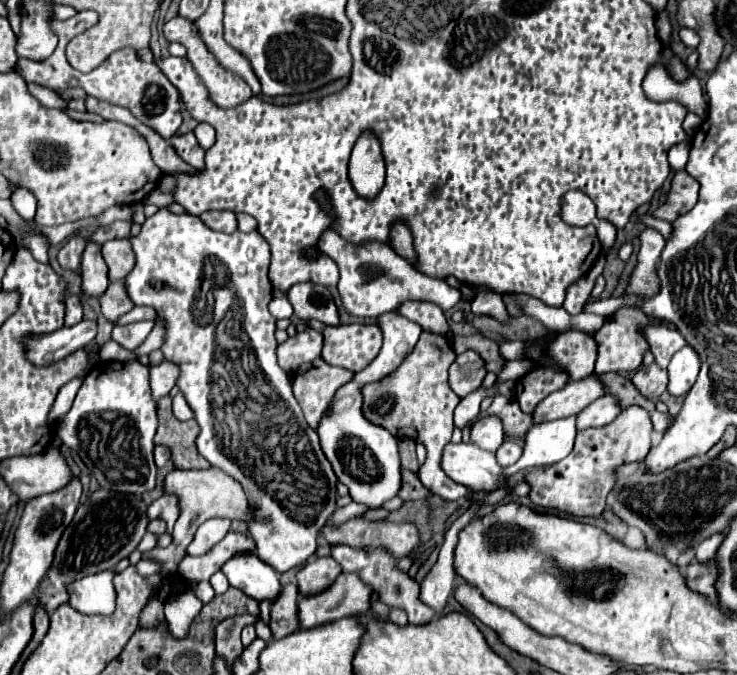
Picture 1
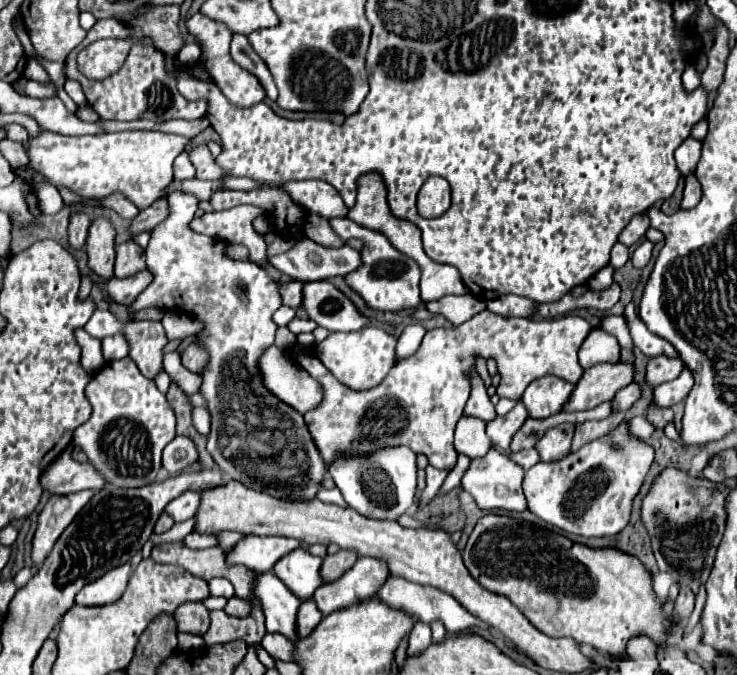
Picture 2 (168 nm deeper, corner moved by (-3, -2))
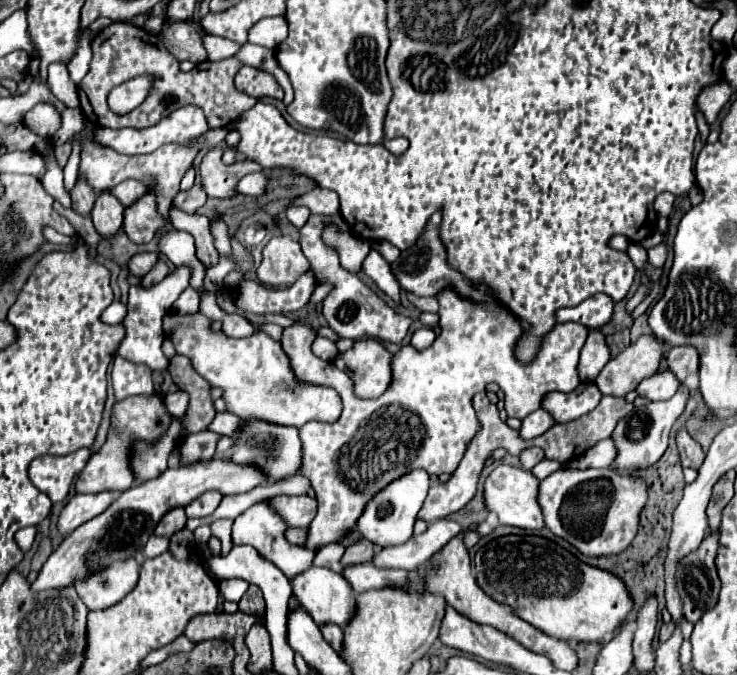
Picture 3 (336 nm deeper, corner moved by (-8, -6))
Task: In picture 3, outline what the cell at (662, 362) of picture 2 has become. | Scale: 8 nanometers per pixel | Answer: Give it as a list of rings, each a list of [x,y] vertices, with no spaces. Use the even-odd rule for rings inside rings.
[[[676,346],[666,352],[668,370],[674,372],[674,376],[684,382],[690,374],[698,372],[698,352],[692,346]]]

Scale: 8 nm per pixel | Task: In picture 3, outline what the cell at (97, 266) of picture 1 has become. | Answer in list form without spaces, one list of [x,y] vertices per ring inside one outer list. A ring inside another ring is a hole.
[[[108,192],[100,194],[96,198],[96,204],[92,208],[92,222],[94,222],[94,228],[96,232],[110,240],[118,234],[120,226],[122,226],[122,218],[124,218],[124,206]]]

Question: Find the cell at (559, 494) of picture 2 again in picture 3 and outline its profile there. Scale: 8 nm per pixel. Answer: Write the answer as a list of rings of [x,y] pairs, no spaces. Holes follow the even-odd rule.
[[[560,468],[550,474],[550,478],[544,478],[538,488],[538,502],[546,526],[586,556],[610,556],[622,552],[638,532],[638,518],[646,500],[646,480],[618,474],[614,468]]]

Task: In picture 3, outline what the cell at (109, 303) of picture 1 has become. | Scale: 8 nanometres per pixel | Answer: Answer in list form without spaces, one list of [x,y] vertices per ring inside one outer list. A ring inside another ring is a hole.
[[[158,260],[154,266],[152,266],[152,270],[140,280],[140,286],[142,288],[150,288],[150,286],[154,286],[154,284],[158,284],[160,280],[164,280],[164,276],[168,274],[168,264],[164,262],[164,260]]]

